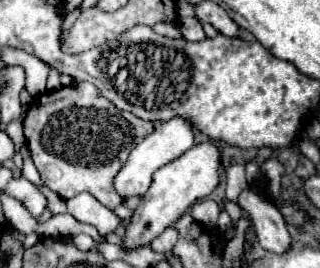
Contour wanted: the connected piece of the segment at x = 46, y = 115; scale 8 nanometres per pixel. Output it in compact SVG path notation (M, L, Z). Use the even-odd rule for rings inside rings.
M79 82L75 86L65 86L55 92L45 92L43 96L35 98L27 116L25 116L25 138L27 148L33 156L35 168L41 174L43 184L57 192L63 200L69 200L71 196L77 196L79 192L89 192L95 196L103 206L115 208L123 200L113 192L113 176L117 174L117 168L125 162L125 156L129 156L133 144L139 144L145 136L153 132L153 124L137 118L131 112L123 112L115 108L97 86L89 82Z

